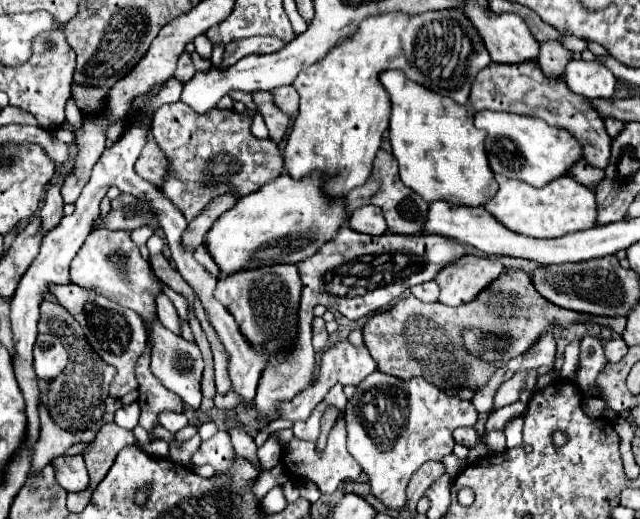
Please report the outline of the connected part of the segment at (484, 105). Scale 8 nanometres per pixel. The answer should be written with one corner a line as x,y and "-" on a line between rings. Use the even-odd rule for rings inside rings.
527,60
519,64
497,64
485,66
473,80
469,106
473,110
501,110
521,116
537,116
547,124
557,128
567,128
583,148
583,160
595,168
605,168
609,162
609,142
611,136
605,132
599,112
593,108
591,100
569,90
565,78
547,76
539,62

